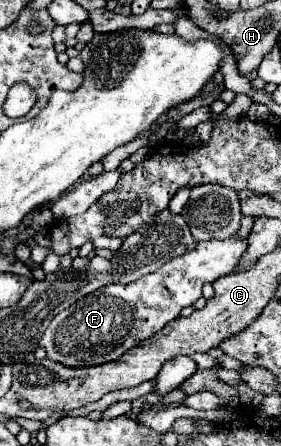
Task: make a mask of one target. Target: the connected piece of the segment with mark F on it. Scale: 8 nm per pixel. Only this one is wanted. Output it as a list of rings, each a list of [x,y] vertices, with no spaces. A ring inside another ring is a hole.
[[[237,237],[225,241],[201,241],[195,251],[175,257],[155,273],[127,285],[107,285],[55,315],[45,329],[39,347],[47,351],[51,361],[65,367],[91,367],[117,361],[125,351],[175,321],[181,309],[193,305],[201,297],[201,287],[205,283],[229,275],[241,259],[241,253],[245,253],[245,245],[247,241]]]

